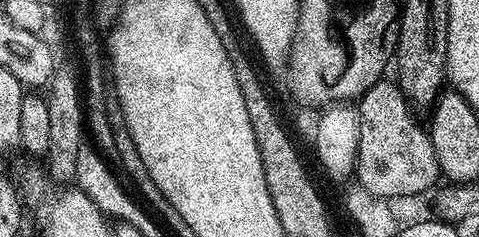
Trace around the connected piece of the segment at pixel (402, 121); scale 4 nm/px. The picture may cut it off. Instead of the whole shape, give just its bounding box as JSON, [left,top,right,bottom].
[355,79,441,199]

